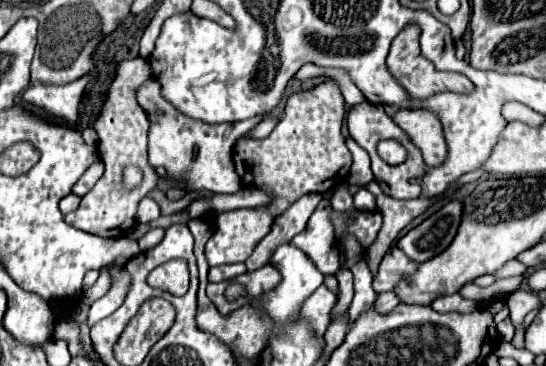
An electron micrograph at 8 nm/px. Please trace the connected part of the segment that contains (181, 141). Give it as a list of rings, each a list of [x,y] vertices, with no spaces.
[[[156,79],[146,81],[138,89],[138,103],[150,117],[148,159],[152,167],[164,167],[172,177],[186,181],[194,191],[238,193],[242,189],[242,179],[238,177],[232,163],[232,147],[238,137],[242,137],[262,119],[260,115],[238,123],[204,123],[200,119],[192,119],[188,115],[182,115],[172,103],[162,97],[162,89]]]

